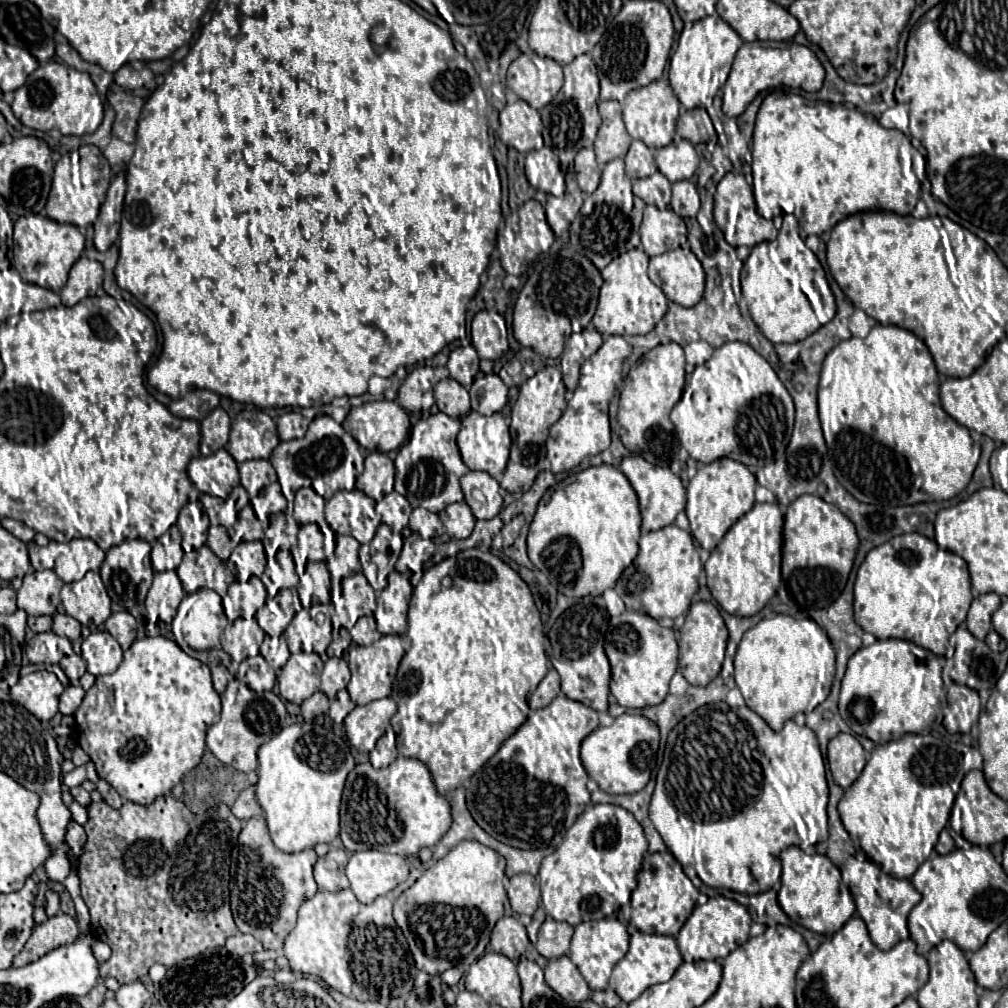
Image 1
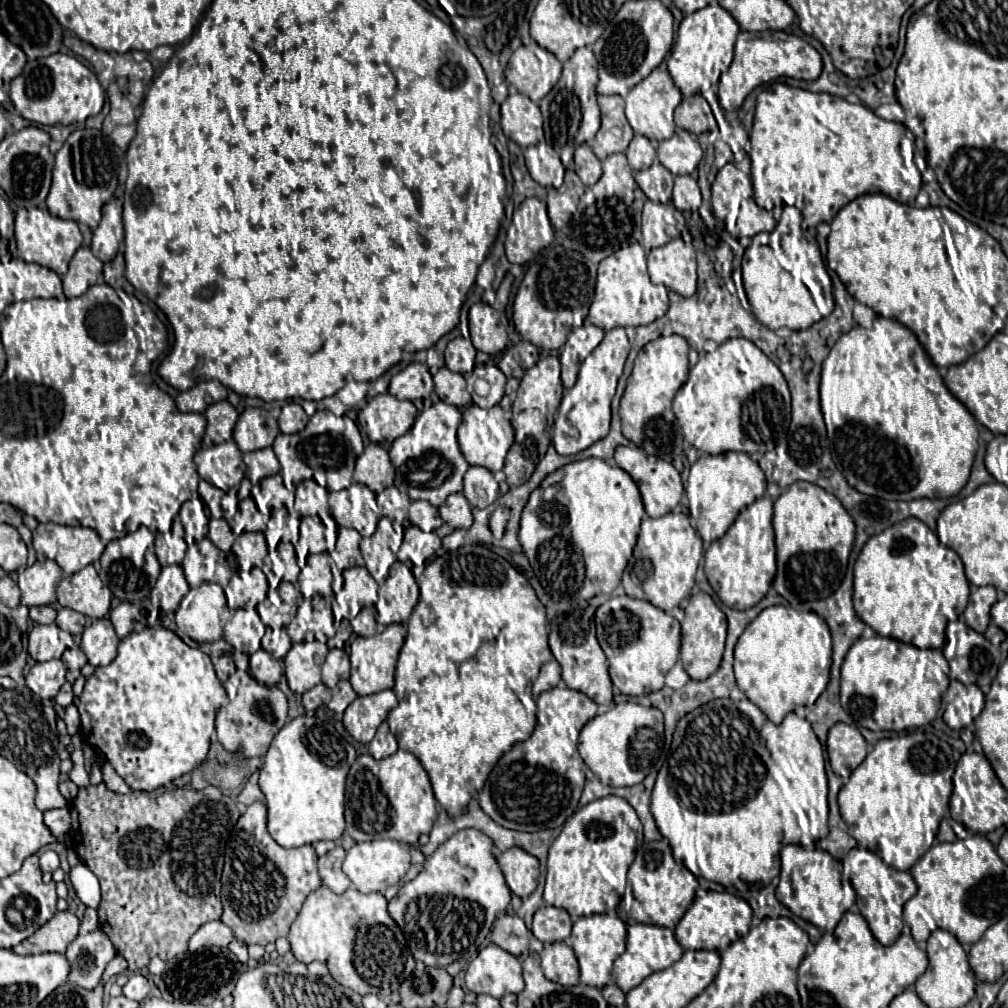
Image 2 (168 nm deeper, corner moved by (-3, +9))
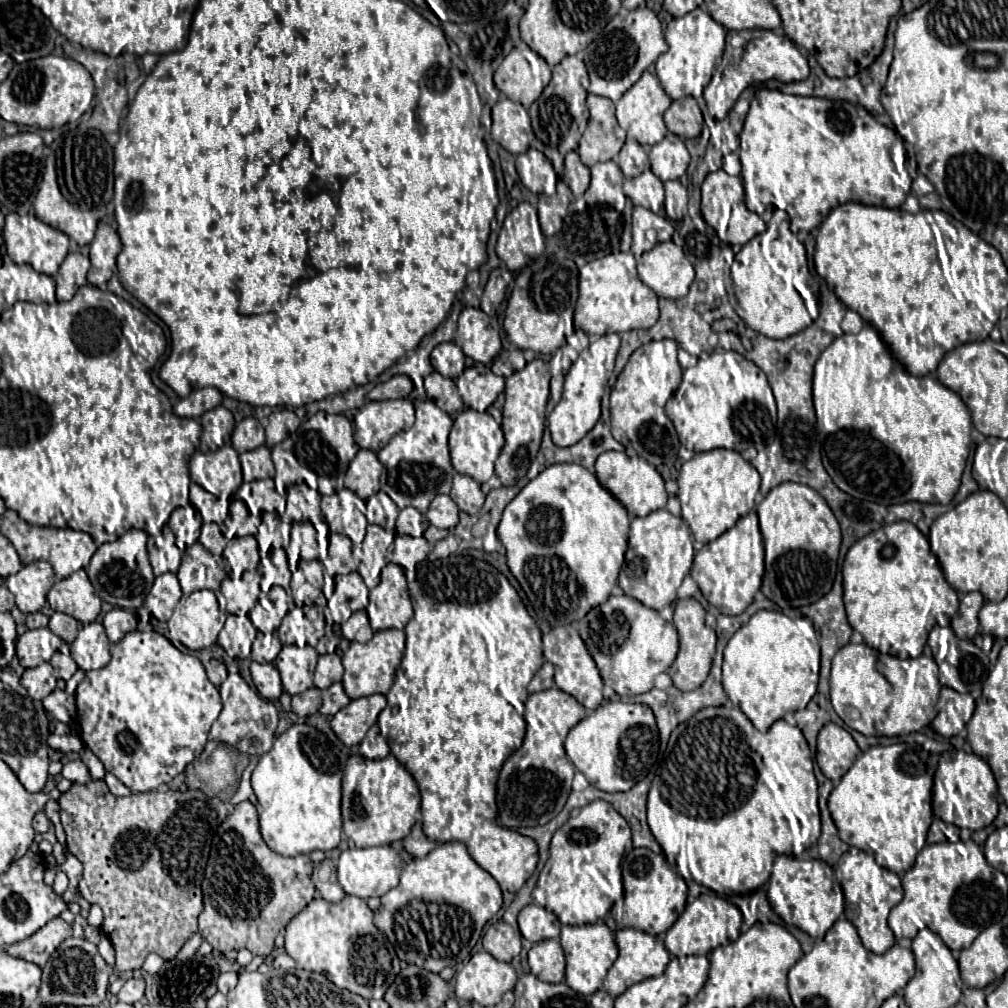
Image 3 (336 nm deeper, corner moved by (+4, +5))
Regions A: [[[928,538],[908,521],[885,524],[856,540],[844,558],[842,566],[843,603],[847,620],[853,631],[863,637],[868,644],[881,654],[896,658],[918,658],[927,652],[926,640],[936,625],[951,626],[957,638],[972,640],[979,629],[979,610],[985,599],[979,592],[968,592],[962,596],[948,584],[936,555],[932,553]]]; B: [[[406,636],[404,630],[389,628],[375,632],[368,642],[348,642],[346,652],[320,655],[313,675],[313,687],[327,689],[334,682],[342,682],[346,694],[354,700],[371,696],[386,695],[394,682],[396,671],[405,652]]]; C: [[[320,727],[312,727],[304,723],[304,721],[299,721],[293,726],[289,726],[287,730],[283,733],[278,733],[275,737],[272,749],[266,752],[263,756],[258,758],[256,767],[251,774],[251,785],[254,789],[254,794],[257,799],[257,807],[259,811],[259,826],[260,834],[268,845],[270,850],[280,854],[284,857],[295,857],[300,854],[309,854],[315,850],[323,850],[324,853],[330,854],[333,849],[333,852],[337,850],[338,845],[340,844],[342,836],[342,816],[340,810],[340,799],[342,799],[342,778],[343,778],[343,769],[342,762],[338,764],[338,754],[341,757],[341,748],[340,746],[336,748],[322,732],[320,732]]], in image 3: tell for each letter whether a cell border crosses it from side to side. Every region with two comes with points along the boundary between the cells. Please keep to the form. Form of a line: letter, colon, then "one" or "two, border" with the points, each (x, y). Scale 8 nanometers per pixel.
A: two, border (960, 596), (958, 608), (948, 622), (949, 625)
B: two, border (341, 654), (340, 660), (343, 667), (341, 681)
C: one

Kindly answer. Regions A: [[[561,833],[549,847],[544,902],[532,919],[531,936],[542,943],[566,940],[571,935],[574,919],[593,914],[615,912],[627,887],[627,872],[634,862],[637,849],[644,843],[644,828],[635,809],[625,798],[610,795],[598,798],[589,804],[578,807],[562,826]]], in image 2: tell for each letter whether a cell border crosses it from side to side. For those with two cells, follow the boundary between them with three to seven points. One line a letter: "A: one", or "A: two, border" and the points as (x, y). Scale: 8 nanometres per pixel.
A: two, border (551, 906), (561, 907), (573, 919)

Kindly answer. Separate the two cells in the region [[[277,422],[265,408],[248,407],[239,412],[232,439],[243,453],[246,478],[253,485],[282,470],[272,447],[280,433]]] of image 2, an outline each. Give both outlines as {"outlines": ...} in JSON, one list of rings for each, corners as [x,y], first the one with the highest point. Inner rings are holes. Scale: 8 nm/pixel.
{"outlines":[[[[243,408],[234,426],[232,439],[237,443],[241,453],[272,447],[280,433],[277,422],[272,412],[265,408]]],[[[273,447],[243,453],[243,463],[246,467],[246,478],[251,480],[253,485],[263,478],[280,474],[279,470],[282,470]]]]}

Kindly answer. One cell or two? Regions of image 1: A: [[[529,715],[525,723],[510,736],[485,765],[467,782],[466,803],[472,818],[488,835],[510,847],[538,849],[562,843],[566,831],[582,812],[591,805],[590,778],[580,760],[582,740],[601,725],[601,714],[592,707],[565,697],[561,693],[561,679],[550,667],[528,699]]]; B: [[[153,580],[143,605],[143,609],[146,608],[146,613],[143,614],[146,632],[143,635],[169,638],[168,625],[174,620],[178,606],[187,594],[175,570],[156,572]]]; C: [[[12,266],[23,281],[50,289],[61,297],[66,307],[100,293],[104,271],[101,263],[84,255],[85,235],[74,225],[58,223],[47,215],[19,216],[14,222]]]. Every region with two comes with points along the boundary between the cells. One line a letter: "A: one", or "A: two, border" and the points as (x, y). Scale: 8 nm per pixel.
A: two, border (560, 693), (544, 706), (530, 711)
B: one
C: two, border (83, 255), (69, 269), (67, 279), (59, 290), (59, 294)

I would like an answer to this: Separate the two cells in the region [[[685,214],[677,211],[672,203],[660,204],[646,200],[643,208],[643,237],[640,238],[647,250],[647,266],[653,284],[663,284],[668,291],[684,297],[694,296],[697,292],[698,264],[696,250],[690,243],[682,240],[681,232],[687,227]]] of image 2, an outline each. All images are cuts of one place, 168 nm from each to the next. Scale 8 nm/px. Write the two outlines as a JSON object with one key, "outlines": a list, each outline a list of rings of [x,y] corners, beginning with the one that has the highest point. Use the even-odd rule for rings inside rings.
{"outlines":[[[[646,200],[643,208],[643,237],[640,238],[644,249],[650,251],[680,237],[688,225],[683,220],[685,217],[671,202],[660,204]]],[[[681,237],[647,251],[647,266],[653,284],[663,284],[668,291],[684,297],[697,292],[696,250]]]]}

